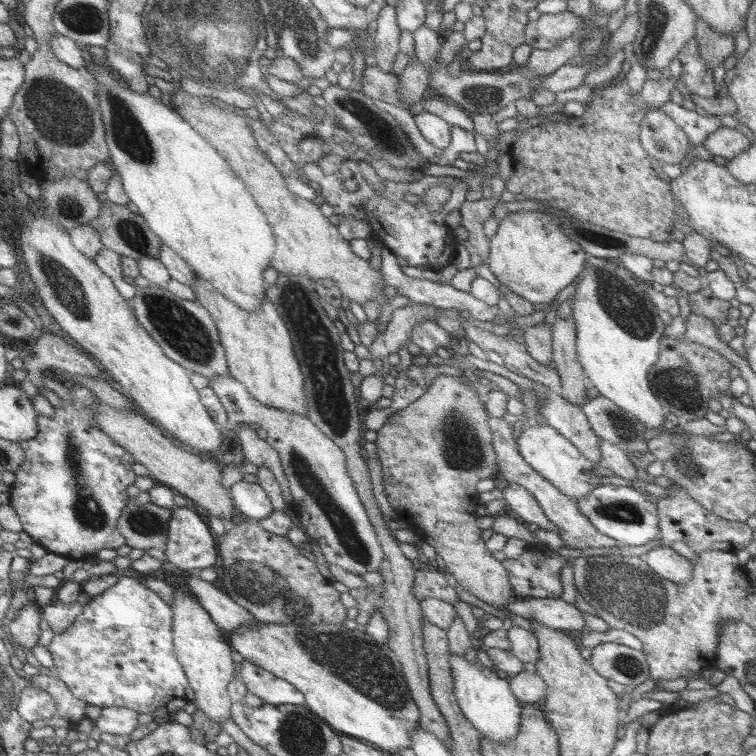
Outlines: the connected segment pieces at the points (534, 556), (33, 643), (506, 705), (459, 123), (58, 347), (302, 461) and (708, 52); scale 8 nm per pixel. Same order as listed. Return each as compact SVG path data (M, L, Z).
M527 543L523 553L501 562L507 570L509 583L518 598L558 599L562 595L560 570L567 558L543 545Z
M35 602L16 612L16 617L10 622L10 632L13 641L26 649L36 649L40 645L42 634L43 612Z
M452 653L448 657L448 664L453 676L453 693L458 706L466 720L476 728L479 736L486 737L496 745L506 745L516 739L523 708L521 702L512 694L505 676L480 662L470 664L465 657Z
M426 94L424 99L424 112L442 118L451 127L456 126L474 133L473 118L464 109L438 95Z
M42 330L43 335L33 346L35 350L33 357L18 363L28 371L27 377L38 388L38 395L42 394L40 387L45 387L44 372L48 368L60 369L73 375L100 377L105 381L112 381L104 369L98 367L94 357L80 352L62 336Z
M230 373L222 376L216 375L210 380L210 386L220 395L221 402L229 413L230 424L225 428L227 434L232 435L232 431L237 428L237 425L243 423L259 424L261 428L267 431L268 444L278 452L281 465L289 482L294 510L297 512L300 524L302 524L304 532L316 540L325 561L342 568L342 570L350 574L362 576L366 572L378 572L385 554L354 483L344 469L345 454L343 450L333 440L330 440L308 417L272 409L259 402L252 396L249 388L243 382L236 380Z
M700 19L696 23L694 39L703 61L712 70L723 64L735 50L735 38L732 35L723 35Z

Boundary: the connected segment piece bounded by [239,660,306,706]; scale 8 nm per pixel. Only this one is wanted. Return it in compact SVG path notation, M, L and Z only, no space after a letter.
M244 660L241 665L239 676L244 679L248 691L256 694L266 703L272 706L305 704L306 696L291 683L276 678L274 674L269 674L268 670L256 666L250 660Z

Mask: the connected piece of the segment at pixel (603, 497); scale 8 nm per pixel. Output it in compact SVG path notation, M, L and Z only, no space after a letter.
M601 484L588 496L581 498L577 505L597 531L613 538L620 546L642 546L659 536L657 503L653 503L640 491L627 485Z

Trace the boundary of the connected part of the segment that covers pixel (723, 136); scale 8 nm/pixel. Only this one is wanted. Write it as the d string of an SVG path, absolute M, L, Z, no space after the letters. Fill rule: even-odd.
M722 127L712 132L701 146L713 157L720 156L730 160L748 150L751 142L751 139L743 136L738 130Z

